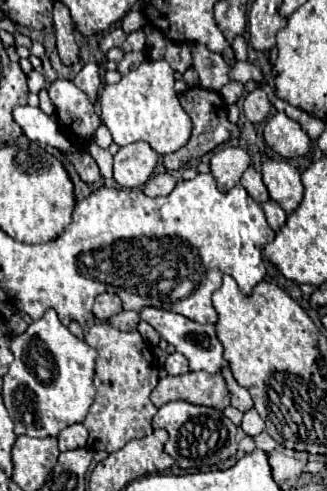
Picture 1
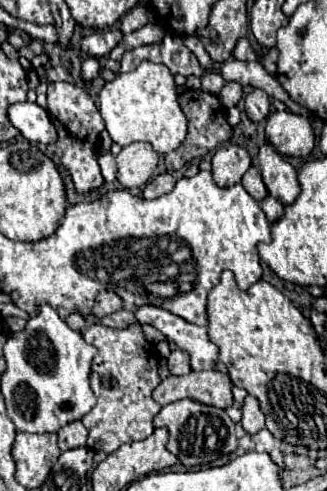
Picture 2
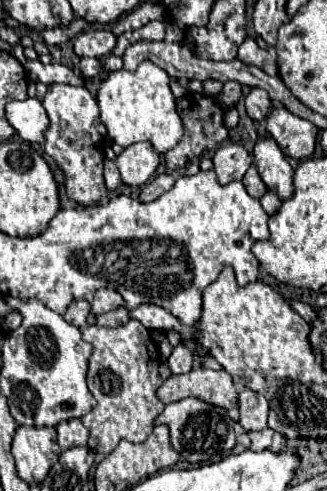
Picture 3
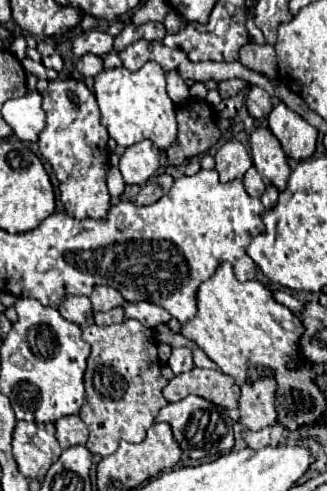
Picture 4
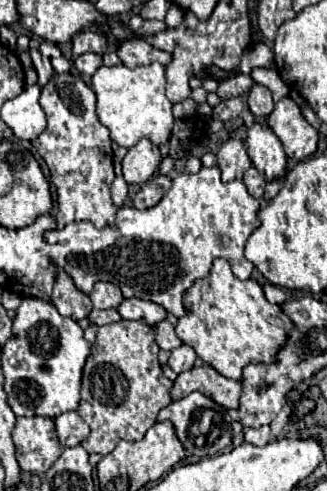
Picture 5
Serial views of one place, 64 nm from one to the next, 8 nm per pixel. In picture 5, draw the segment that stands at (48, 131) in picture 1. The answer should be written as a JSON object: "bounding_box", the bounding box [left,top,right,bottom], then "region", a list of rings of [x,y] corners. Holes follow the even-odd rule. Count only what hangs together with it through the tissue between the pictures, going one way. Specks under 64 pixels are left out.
{"bounding_box":[2,84,46,140],"region":[[[32,84],[2,106],[2,120],[20,140],[34,140],[46,128],[46,116],[38,104],[40,86]]]}

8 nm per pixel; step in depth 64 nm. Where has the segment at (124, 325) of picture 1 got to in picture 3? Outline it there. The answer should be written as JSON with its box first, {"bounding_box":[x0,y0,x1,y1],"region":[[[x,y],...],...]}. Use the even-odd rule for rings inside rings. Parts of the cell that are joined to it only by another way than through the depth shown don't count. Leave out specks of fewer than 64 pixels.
{"bounding_box":[96,306,130,326],"region":[[[124,306],[116,308],[112,312],[96,316],[96,324],[98,326],[120,326],[120,324],[126,324],[128,320],[130,320],[130,316],[128,316],[128,310]]]}

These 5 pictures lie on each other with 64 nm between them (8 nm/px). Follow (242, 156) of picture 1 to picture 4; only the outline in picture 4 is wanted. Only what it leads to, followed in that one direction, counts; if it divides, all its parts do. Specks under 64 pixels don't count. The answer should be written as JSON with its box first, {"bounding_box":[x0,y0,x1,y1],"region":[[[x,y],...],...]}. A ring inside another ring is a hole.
{"bounding_box":[214,140,252,182],"region":[[[236,140],[226,142],[216,152],[214,158],[216,158],[216,170],[218,170],[222,182],[230,182],[234,178],[242,178],[244,172],[252,166],[252,158],[250,158],[248,150]]]}

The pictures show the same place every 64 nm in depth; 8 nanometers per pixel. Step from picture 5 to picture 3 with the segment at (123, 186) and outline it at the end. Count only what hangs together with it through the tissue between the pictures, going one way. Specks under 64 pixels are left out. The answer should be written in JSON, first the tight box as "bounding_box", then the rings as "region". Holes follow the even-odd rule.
{"bounding_box":[104,160,122,192],"region":[[[112,160],[104,162],[104,178],[106,178],[106,186],[108,186],[110,192],[114,192],[122,184],[120,172],[118,172],[118,168],[116,168],[116,164]]]}

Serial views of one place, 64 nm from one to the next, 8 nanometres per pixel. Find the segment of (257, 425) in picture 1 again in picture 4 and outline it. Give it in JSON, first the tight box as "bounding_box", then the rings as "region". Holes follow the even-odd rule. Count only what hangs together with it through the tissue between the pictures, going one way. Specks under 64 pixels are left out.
{"bounding_box":[240,374,278,430],"region":[[[272,374],[242,384],[240,422],[248,430],[260,430],[276,422],[276,388],[278,382]]]}

